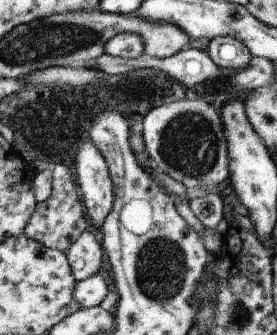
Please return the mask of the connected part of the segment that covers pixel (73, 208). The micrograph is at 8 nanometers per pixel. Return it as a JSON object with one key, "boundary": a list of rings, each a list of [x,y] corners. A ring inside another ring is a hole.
{"boundary":[[[59,164],[54,168],[54,184],[51,196],[45,202],[39,202],[32,220],[24,235],[32,240],[40,241],[41,244],[47,245],[48,248],[58,249],[67,253],[73,242],[81,238],[81,234],[89,228],[85,210],[81,213],[81,196],[79,196],[80,187],[77,186],[73,178],[73,170],[65,164]]]}

